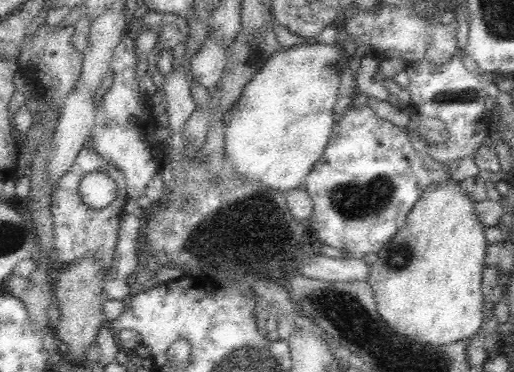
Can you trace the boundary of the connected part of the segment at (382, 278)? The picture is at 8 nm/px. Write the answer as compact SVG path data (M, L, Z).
M448 181L446 184L433 185L416 201L416 205L412 207L412 211L408 214L404 227L401 227L388 243L380 249L378 253L378 261L369 267L369 276L367 282L373 291L377 312L385 321L390 329L394 329L396 335L409 339L412 343L420 343L424 345L431 345L432 347L442 347L443 345L450 345L458 341L465 341L470 339L480 329L483 322L483 291L481 288L481 279L483 276L483 269L486 267L485 256L490 246L486 242L484 231L485 225L480 223L476 217L473 206L474 201L470 201L464 190L460 190L460 183Z

